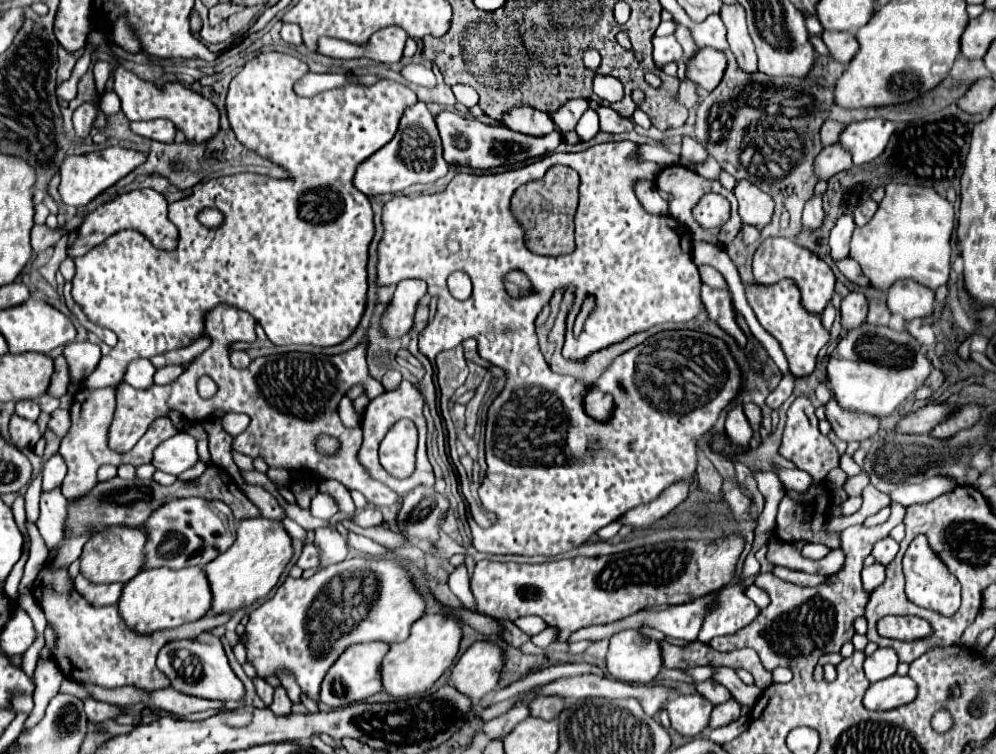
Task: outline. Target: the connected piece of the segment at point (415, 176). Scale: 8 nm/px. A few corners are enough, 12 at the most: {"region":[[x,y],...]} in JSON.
{"region":[[425,102],[357,166],[365,196],[431,184],[449,170]]}

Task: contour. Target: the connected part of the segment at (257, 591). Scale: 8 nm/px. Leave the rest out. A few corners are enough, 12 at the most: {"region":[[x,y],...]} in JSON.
{"region":[[241,520],[203,568],[211,612],[265,598],[291,556],[277,520]]}

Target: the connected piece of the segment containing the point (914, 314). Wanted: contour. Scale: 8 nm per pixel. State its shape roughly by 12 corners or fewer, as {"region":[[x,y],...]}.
{"region":[[915,280],[887,292],[891,314],[907,322],[931,316],[935,292]]}

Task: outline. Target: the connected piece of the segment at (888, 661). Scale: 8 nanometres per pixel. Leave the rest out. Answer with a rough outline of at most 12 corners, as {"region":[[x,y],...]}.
{"region":[[877,648],[865,658],[867,680],[879,682],[897,672],[897,654]]}

